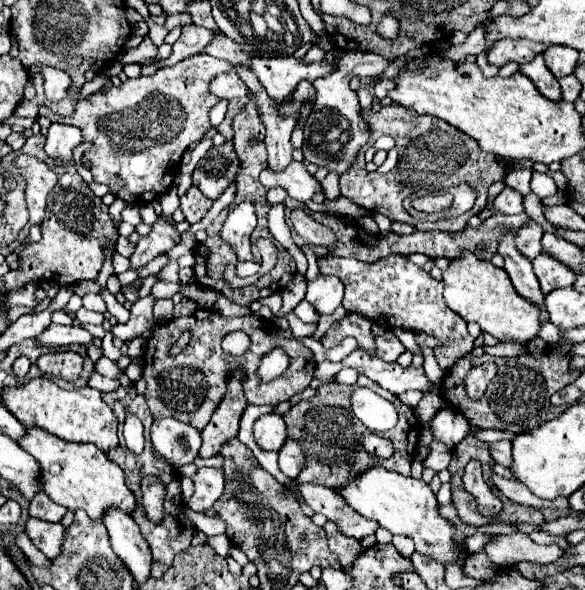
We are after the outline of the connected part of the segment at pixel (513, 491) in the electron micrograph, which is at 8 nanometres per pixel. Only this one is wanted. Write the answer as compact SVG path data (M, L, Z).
M498 474L490 476L490 482L510 500L514 502L520 502L520 504L528 504L528 506L534 506L534 508L556 508L556 510L568 510L568 500L538 500L536 496L532 496L532 492L524 486L524 484L518 484L514 480L508 480L508 478L502 478Z

